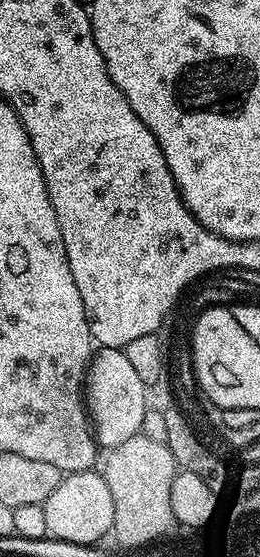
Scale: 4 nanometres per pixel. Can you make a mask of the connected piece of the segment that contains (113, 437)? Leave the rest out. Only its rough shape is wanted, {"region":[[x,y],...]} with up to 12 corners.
{"region":[[101,347],[83,396],[102,450],[141,432],[147,386],[124,349]]}

